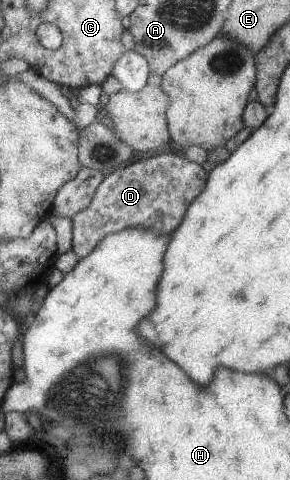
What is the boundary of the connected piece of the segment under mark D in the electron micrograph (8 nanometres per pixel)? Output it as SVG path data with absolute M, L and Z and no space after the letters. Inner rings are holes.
M172 152L138 159L126 167L108 171L94 190L88 207L70 217L71 250L78 259L82 259L104 237L134 227L169 235L185 219L185 213L198 193L202 193L206 176L202 166Z

